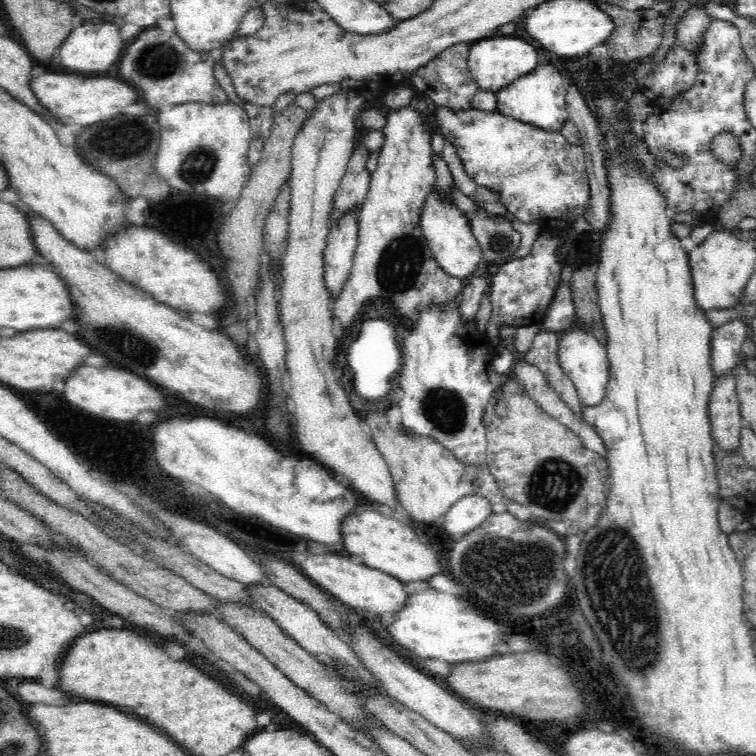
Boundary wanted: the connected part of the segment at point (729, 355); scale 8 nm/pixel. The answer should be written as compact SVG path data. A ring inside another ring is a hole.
M734 319L715 328L711 342L711 367L715 378L728 374L738 356L742 355L740 348L747 337L748 327L742 319Z

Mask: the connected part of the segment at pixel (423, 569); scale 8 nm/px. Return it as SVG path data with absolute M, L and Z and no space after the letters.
M376 510L359 511L358 514L346 517L342 522L341 538L349 554L360 556L364 565L392 575L402 580L402 583L428 581L443 572L436 546L420 542L412 528L402 526L393 516L387 517Z

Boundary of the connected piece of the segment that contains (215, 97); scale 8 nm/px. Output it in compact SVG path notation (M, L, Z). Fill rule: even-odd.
M158 27L143 28L143 31L124 47L126 54L120 58L118 74L141 92L139 104L160 108L163 103L224 101L226 93L214 76L216 60L208 51L194 50L178 35L164 32Z

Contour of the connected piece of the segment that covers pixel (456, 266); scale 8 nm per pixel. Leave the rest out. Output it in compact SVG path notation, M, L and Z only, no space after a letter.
M429 192L423 200L422 214L419 215L419 224L423 237L431 248L433 257L437 259L438 266L448 271L450 275L457 275L462 281L476 274L478 264L482 260L480 245L473 234L472 223L468 224L462 210L446 204L442 196Z

